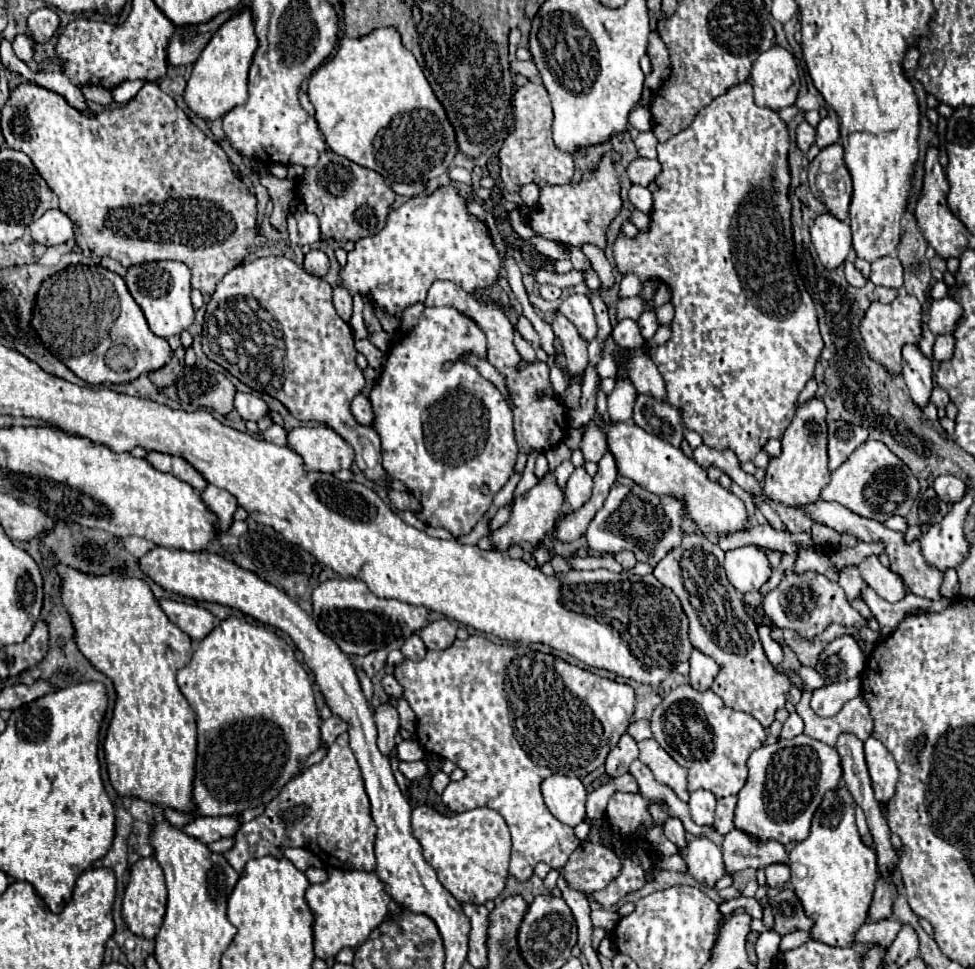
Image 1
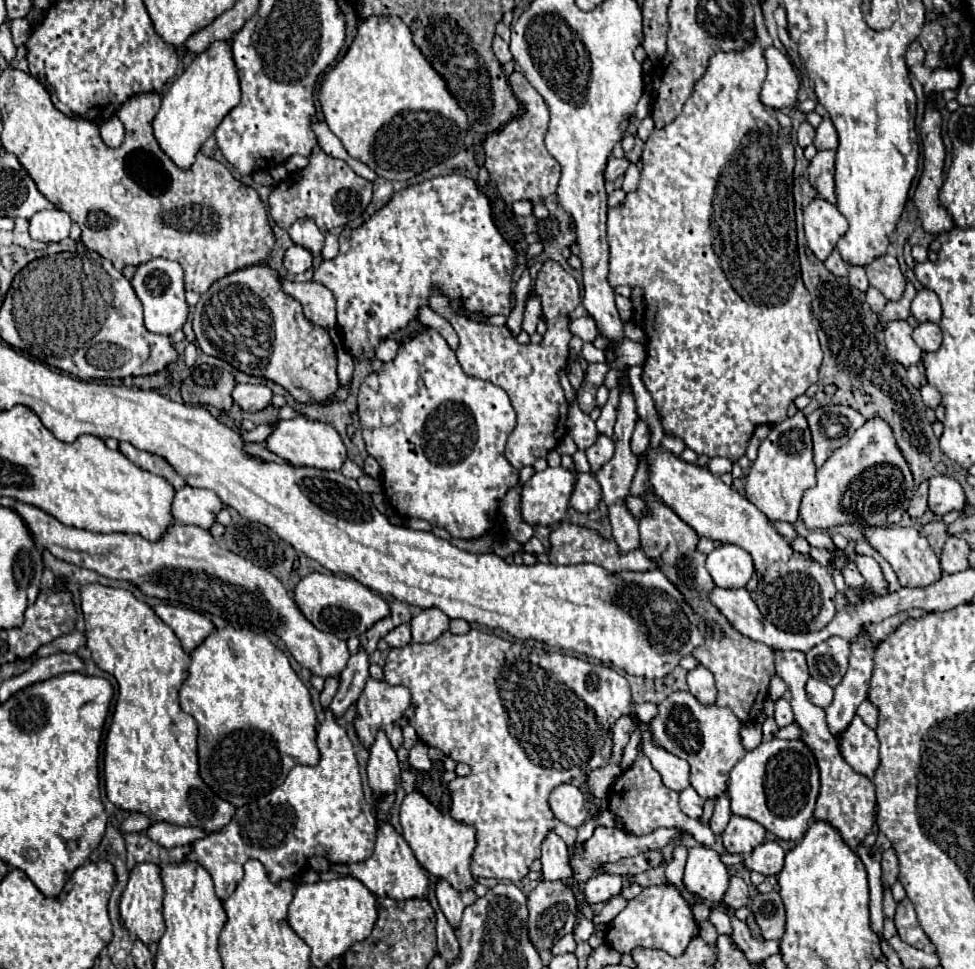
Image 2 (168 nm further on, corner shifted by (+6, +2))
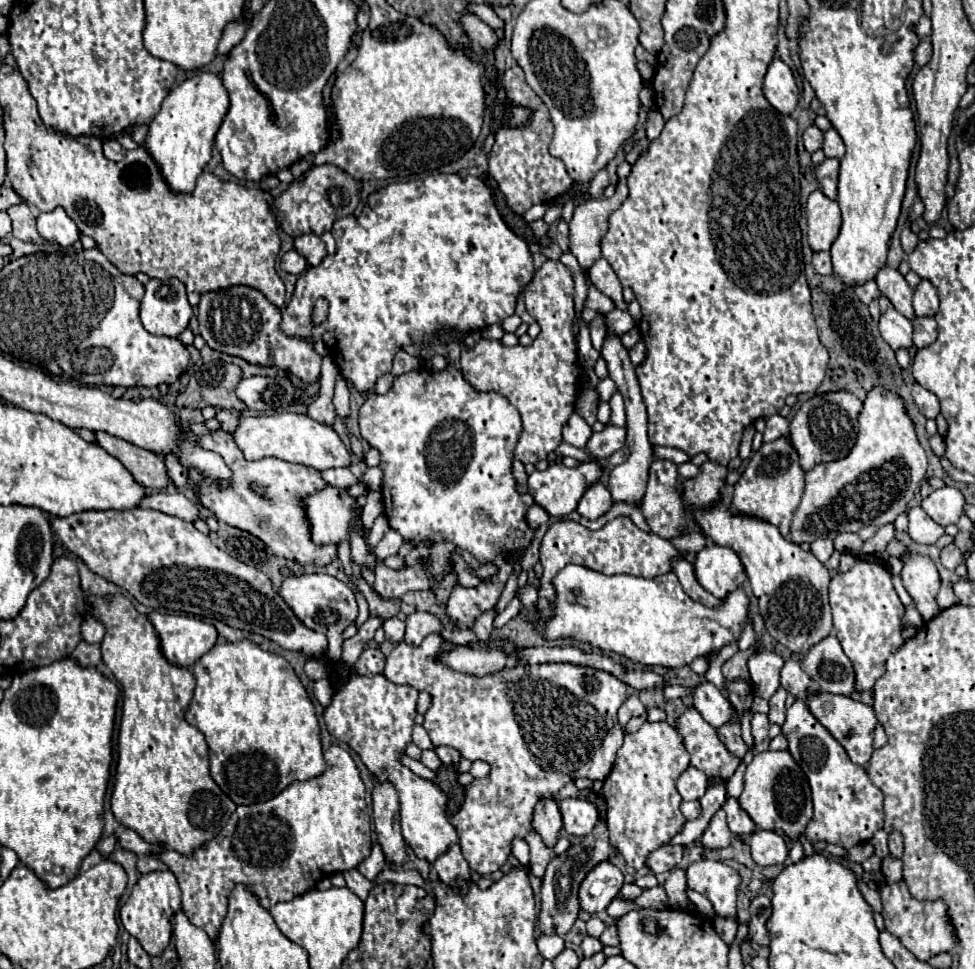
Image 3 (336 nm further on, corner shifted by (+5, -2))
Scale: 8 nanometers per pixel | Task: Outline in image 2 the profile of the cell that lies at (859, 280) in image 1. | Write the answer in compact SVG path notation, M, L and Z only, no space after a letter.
M833 250L831 256L829 256L823 264L825 264L825 268L827 268L831 274L835 274L835 276L847 276L847 264L841 260L841 256L839 256L837 250Z

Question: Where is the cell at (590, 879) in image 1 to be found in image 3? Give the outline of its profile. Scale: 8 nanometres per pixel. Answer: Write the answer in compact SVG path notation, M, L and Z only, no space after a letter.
M660 846L646 858L646 868L650 868L654 874L670 872L676 868L676 864L682 860L682 846Z

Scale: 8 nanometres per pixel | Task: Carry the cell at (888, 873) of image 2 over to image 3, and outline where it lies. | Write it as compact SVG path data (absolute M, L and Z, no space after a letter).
M892 832L888 836L888 848L890 848L890 858L894 860L902 858L902 836L898 832Z

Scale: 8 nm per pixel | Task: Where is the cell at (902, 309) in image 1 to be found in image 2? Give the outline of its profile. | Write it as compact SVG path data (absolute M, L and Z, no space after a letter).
M907 282L907 288L905 288L905 296L899 300L899 302L887 302L885 310L883 310L883 320L907 320L909 318L909 304L911 300L915 298L917 290L911 282Z

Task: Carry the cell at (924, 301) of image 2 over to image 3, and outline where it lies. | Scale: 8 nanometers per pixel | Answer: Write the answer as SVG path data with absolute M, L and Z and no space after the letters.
M922 280L920 286L914 290L912 306L914 306L916 316L936 316L936 312L938 312L938 292L928 280Z

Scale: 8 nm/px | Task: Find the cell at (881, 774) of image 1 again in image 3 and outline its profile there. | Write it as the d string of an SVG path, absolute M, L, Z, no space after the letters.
M820 692L816 696L810 696L806 700L810 712L816 716L816 720L820 724L824 724L824 728L828 728L828 732L844 746L844 750L848 752L850 760L858 766L866 766L872 758L874 752L874 726L876 726L876 716L874 710L866 704L860 704L858 700L852 700L850 696L836 696L836 694L828 694L828 692Z

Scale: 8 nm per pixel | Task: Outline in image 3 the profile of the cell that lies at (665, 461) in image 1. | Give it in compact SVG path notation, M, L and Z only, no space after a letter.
M722 498L710 508L694 508L690 514L704 536L738 552L752 592L758 600L766 630L780 644L788 646L796 654L806 654L814 644L832 632L832 610L828 604L830 572L822 562L816 560L812 552L788 542L770 522L750 514L732 512L730 504L726 504Z

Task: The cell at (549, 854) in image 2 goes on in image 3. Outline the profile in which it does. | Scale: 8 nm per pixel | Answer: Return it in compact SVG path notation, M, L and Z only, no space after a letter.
M540 800L534 816L534 830L540 834L542 842L552 850L560 838L562 816L554 800Z

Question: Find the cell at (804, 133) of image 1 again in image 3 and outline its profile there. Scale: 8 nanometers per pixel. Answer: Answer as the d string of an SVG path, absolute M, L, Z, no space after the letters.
M810 126L810 128L806 128L806 132L804 132L804 136L802 136L802 142L804 142L804 146L806 146L806 150L812 154L812 152L816 152L816 150L820 150L820 146L822 146L822 132L816 128L816 126Z

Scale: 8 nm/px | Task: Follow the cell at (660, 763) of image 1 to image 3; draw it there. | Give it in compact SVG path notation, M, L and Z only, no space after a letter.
M688 766L676 780L676 790L680 792L680 796L684 800L698 800L704 796L708 788L708 780L704 776L704 772L700 772L694 766Z

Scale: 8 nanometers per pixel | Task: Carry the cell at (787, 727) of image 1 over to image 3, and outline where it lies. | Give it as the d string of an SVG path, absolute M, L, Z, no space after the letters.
M778 688L778 692L770 698L770 712L768 712L768 718L770 722L782 726L784 720L786 720L786 692L784 688Z

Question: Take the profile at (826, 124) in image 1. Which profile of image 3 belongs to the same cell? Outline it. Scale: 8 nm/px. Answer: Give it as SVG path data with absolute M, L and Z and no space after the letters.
M830 128L830 130L824 132L824 144L822 144L822 150L824 150L826 156L838 158L838 160L844 156L844 142L842 142L840 134L838 134L834 128Z

